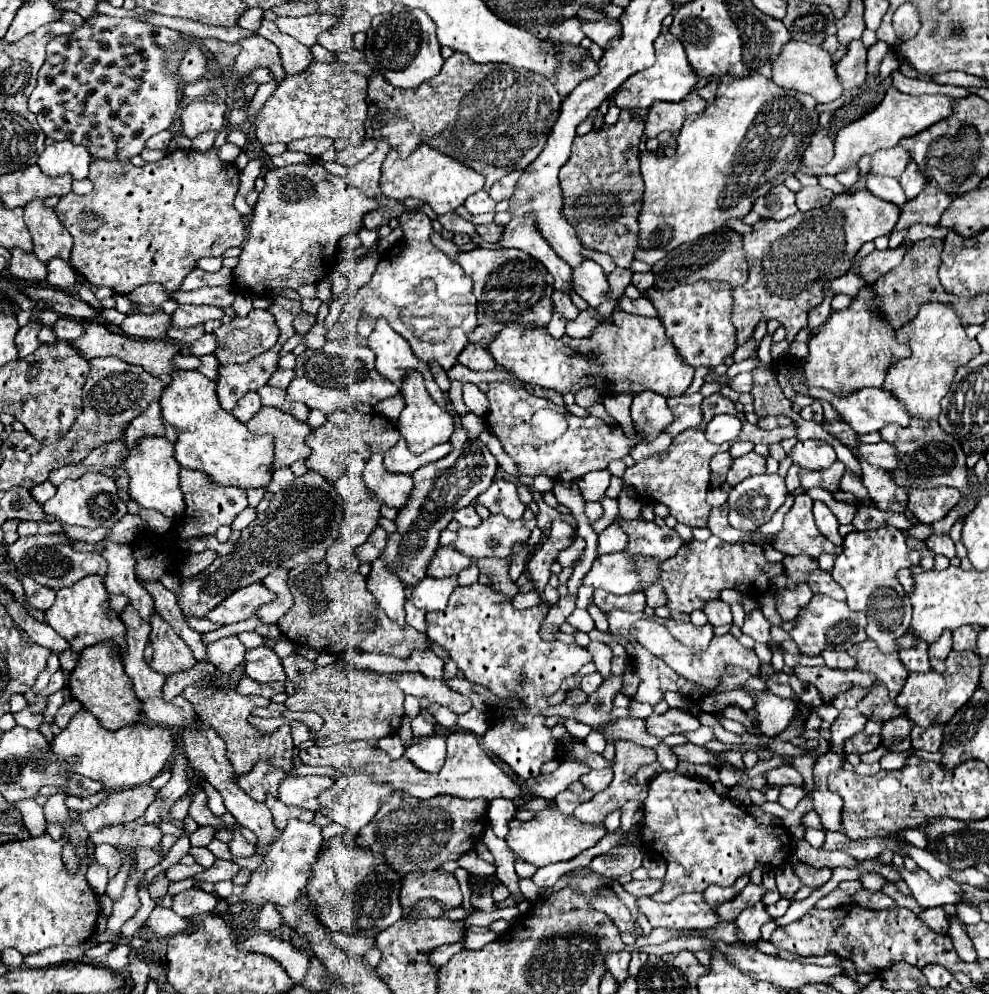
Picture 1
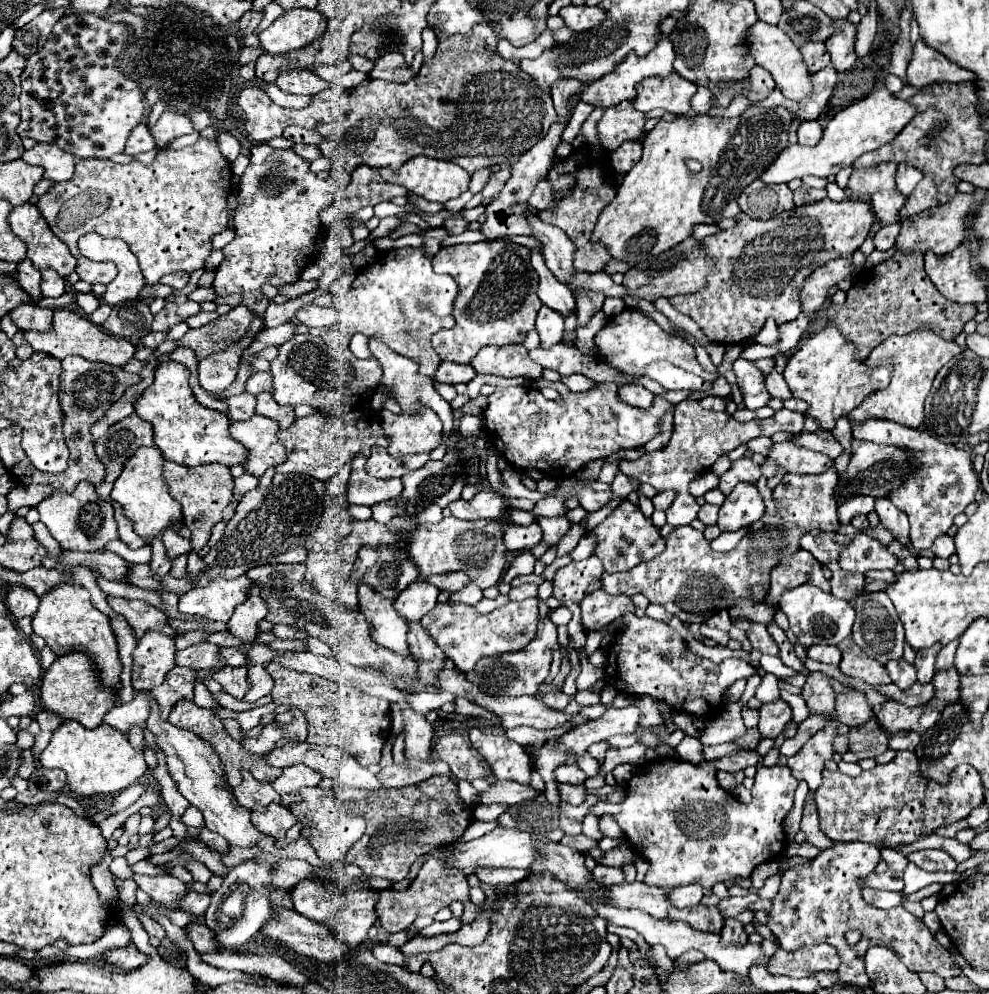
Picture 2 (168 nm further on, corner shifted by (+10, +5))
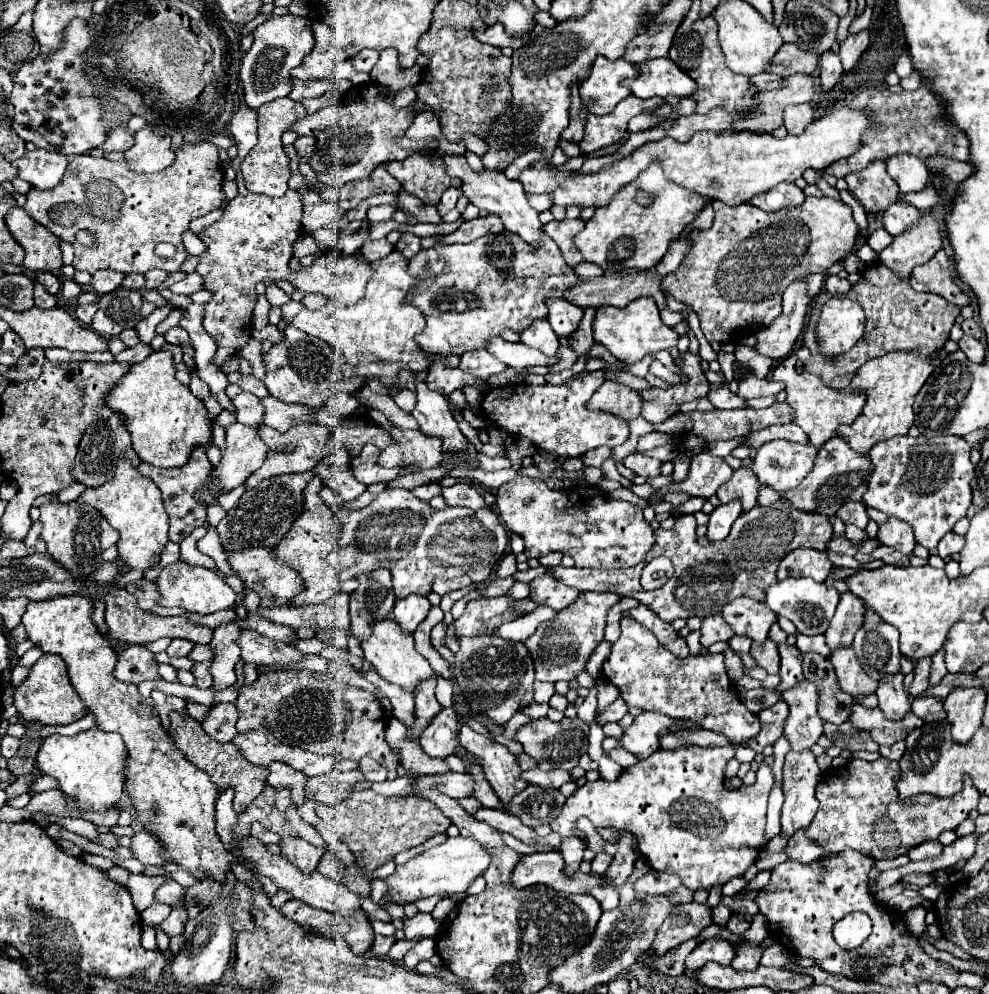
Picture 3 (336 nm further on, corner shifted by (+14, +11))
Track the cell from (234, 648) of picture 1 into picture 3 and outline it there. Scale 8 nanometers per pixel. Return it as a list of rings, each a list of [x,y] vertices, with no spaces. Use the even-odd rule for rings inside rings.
[[[172,639],[170,645],[166,647],[166,653],[168,653],[170,657],[186,657],[192,647],[194,647],[194,643],[190,643],[190,641],[186,641],[186,639]]]

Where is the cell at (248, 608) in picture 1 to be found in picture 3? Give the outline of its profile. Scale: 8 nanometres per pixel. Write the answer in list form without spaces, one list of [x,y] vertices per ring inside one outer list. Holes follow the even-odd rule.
[[[184,561],[166,565],[160,571],[160,577],[156,583],[158,583],[158,591],[162,595],[158,599],[158,605],[162,605],[162,607],[182,607],[186,611],[196,611],[196,613],[206,615],[206,613],[214,613],[214,611],[232,607],[234,599],[236,599],[236,593],[232,591],[232,587],[228,587],[214,571],[210,571],[206,567],[190,567]]]

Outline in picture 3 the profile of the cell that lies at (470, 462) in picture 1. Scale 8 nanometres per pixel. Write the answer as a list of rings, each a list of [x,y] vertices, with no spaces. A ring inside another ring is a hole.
[[[378,569],[358,577],[358,589],[350,593],[350,633],[360,643],[372,635],[372,625],[386,619],[396,603],[388,569]]]

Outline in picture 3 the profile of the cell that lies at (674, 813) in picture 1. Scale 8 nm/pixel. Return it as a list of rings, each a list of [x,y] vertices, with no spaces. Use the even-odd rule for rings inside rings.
[[[734,745],[726,747],[678,747],[678,749],[658,749],[650,759],[640,761],[622,771],[616,781],[598,779],[586,783],[572,797],[568,797],[562,813],[550,823],[550,829],[562,839],[578,837],[576,821],[578,817],[588,817],[594,827],[612,827],[622,833],[634,835],[642,857],[650,863],[654,871],[664,871],[678,875],[682,885],[690,891],[710,891],[716,885],[724,885],[734,877],[740,877],[758,857],[758,847],[766,845],[766,807],[768,793],[774,785],[774,775],[768,765],[760,765],[758,779],[754,785],[742,785],[736,791],[724,787],[726,763],[734,759]]]

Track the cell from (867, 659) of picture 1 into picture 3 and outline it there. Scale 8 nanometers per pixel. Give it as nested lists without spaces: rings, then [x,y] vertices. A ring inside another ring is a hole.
[[[842,647],[842,649],[834,651],[830,655],[830,661],[834,665],[838,685],[844,693],[848,693],[856,699],[860,695],[870,695],[876,691],[878,685],[874,685],[874,681],[870,681],[870,677],[866,677],[866,673],[862,673],[862,667],[858,665],[858,659],[854,657],[852,647]]]

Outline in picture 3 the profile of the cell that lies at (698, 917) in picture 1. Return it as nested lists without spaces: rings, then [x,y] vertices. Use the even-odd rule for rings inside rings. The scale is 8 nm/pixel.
[[[532,853],[524,855],[510,877],[514,889],[526,889],[534,885],[546,885],[562,893],[588,893],[592,887],[606,887],[602,877],[596,873],[584,875],[576,873],[574,879],[568,879],[564,873],[564,859],[560,853]]]

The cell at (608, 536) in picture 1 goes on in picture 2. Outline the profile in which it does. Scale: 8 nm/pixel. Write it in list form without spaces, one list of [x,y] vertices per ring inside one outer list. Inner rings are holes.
[[[586,533],[586,535],[580,539],[580,543],[576,545],[576,549],[572,549],[570,557],[572,557],[574,561],[586,559],[586,557],[590,557],[590,555],[594,553],[596,545],[598,545],[598,541],[596,541],[596,535],[594,535],[594,533]]]

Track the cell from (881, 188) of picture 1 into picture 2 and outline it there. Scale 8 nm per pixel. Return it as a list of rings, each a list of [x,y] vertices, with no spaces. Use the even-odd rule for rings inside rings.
[[[892,189],[892,191],[876,191],[870,197],[870,203],[878,221],[882,221],[884,225],[890,225],[890,223],[900,221],[898,211],[904,205],[904,199],[906,197],[898,189]]]

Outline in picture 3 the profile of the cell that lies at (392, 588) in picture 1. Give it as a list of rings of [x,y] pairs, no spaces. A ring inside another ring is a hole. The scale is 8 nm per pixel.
[[[394,619],[390,621],[380,621],[378,625],[374,625],[374,633],[372,633],[374,639],[366,641],[364,643],[364,653],[366,653],[366,659],[374,665],[374,669],[378,671],[378,675],[390,683],[396,683],[400,687],[404,687],[406,691],[410,693],[416,693],[418,685],[424,681],[424,679],[432,679],[434,677],[434,671],[430,667],[430,663],[414,649],[414,639],[412,639],[412,653],[408,651],[408,647],[404,647],[400,641],[394,641],[394,639],[384,639],[384,637],[402,637],[402,631],[398,629],[398,625],[394,625]]]

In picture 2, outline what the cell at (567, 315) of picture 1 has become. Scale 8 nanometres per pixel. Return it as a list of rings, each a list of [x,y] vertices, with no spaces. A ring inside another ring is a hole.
[[[542,305],[542,309],[538,311],[538,319],[536,319],[536,331],[542,341],[540,347],[550,347],[550,345],[562,341],[564,317],[558,315],[554,309]]]

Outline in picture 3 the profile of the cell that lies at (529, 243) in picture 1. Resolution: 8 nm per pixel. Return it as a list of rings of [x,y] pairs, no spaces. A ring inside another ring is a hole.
[[[566,299],[550,301],[548,323],[558,337],[572,337],[572,333],[580,327],[582,317],[584,317],[584,309],[570,305]]]

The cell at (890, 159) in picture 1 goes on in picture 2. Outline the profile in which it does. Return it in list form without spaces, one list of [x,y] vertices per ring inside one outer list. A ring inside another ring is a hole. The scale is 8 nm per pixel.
[[[878,163],[870,169],[854,169],[848,181],[848,189],[854,197],[870,199],[874,191],[882,189],[894,189],[894,175],[896,175],[896,163]]]

